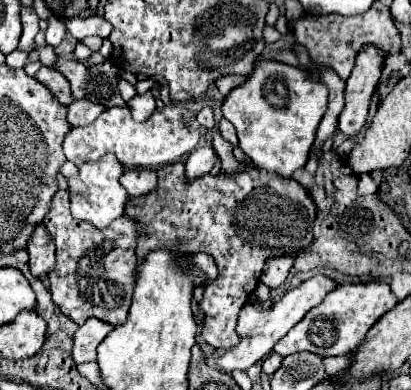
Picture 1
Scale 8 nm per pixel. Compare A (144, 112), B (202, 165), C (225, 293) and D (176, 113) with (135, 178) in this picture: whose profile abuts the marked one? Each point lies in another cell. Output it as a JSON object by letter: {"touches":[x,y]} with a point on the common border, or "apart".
{"A":"apart","B":"apart","C":{"touches":[151,191]},"D":{"touches":[141,168]}}

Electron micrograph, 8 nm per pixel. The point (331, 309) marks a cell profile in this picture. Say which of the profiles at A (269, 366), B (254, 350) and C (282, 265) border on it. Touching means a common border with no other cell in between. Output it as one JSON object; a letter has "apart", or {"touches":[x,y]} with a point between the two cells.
{"A":{"touches":[278,354]},"B":{"touches":[302,318]},"C":"apart"}

